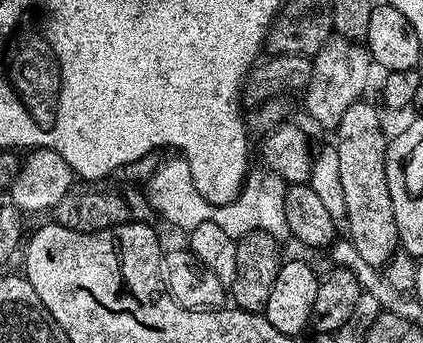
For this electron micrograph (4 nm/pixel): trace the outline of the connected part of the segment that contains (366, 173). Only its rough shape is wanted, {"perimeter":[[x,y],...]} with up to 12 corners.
{"perimeter":[[382,111],[337,125],[347,240],[381,268],[398,253]]}

